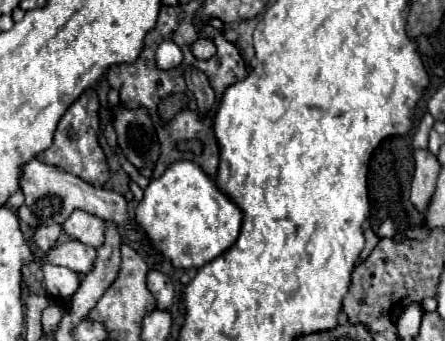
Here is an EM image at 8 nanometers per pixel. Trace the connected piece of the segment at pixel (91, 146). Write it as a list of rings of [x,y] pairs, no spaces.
[[[87,89],[61,117],[55,139],[51,149],[39,153],[39,161],[47,165],[55,165],[71,175],[77,175],[79,179],[87,181],[89,185],[101,187],[109,179],[109,167],[107,157],[99,145],[99,99],[93,89]]]

